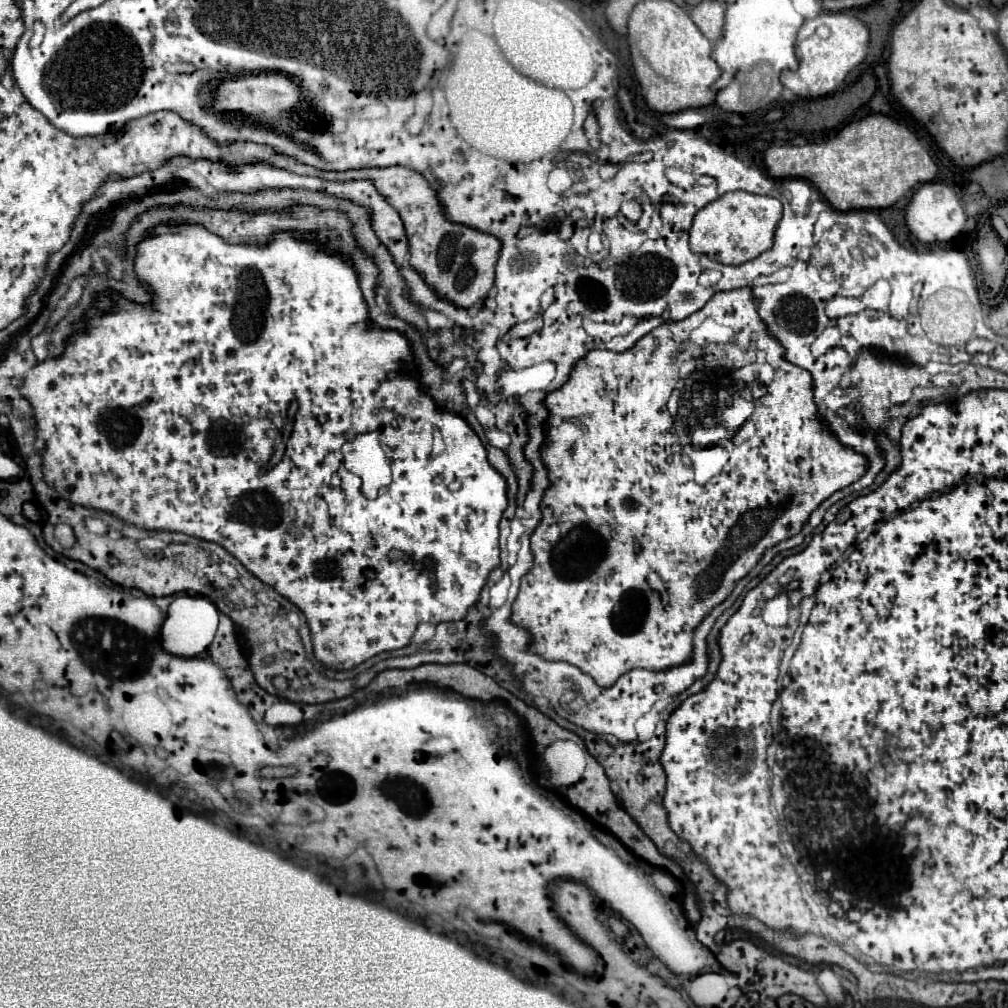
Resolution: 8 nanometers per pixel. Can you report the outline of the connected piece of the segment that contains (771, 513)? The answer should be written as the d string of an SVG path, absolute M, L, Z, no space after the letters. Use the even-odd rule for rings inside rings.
M739 288L739 290L731 290L731 292L717 292L717 294L715 294L715 296L713 296L713 298L711 298L711 300L709 300L699 312L695 312L695 314L691 314L687 320L679 320L679 322L675 322L675 324L661 324L659 328L655 328L655 330L651 330L647 336L643 336L643 340L639 340L639 344L635 344L635 348L629 348L627 352L609 352L609 350L591 350L591 352L587 352L587 356L583 356L583 360L579 360L579 364L575 364L575 368L571 370L571 376L567 378L567 384L563 384L563 388L557 388L555 392L549 392L549 394L547 394L547 400L543 400L543 404L547 404L549 418L545 420L545 442L543 442L543 446L541 446L541 456L543 456L543 464L545 464L547 474L549 474L549 488L547 488L547 492L543 494L543 500L541 500L541 506L539 506L541 512L543 512L543 518L541 518L539 526L537 526L537 528L533 530L533 534L531 534L533 568L521 578L519 594L517 594L517 598L515 598L515 602L513 602L513 610L511 610L511 622L517 624L517 626L521 626L521 628L525 628L525 630L531 634L529 652L535 652L535 654L539 654L539 656L545 658L545 660L559 660L559 662L573 664L573 666L577 666L581 672L589 674L589 676L591 676L601 688L609 688L611 684L615 684L615 682L619 680L619 676L623 676L625 672L629 672L629 670L633 670L633 668L667 670L667 668L675 668L675 666L679 666L679 664L687 664L687 660L691 660L691 648L693 648L693 632L695 632L695 628L701 624L701 620L703 620L703 618L705 618L705 616L707 616L717 604L721 604L721 602L733 592L735 584L737 584L743 576L747 576L747 572L749 572L749 570L751 570L751 568L763 558L763 552L769 550L769 548L773 548L773 546L779 544L781 540L787 540L787 538L799 534L801 528L803 528L803 524L809 520L811 512L813 512L821 502L825 502L833 492L837 492L837 490L841 490L841 488L853 484L855 480L859 480L859 478L863 476L863 472L867 470L867 456L863 456L863 454L855 452L853 448L841 444L839 438L837 438L837 436L833 434L833 430L829 428L829 424L819 416L819 408L817 408L817 404L815 404L815 400L813 400L813 380L811 380L811 374L809 374L805 368L799 368L799 366L795 366L795 364L791 364L791 362L785 360L785 356L783 356L783 346L779 344L779 340L777 340L775 336L771 336L771 332L767 330L767 324L763 324L761 316L757 314L757 302L755 302L755 298L753 298L753 294L751 294L751 288ZM709 316L713 316L717 322L723 322L725 326L731 326L731 328L735 330L735 338L739 338L739 346L741 346L743 350L749 350L749 358L755 358L755 352L757 352L759 348L763 348L763 350L767 352L767 362L775 368L775 378L773 378L773 382L767 386L767 394L760 398L757 404L755 404L755 410L750 416L750 420L755 422L755 426L757 426L755 436L753 436L751 440L739 444L739 446L731 444L731 446L729 446L729 466L725 466L723 472L717 474L713 480L709 480L705 486L699 486L699 484L693 480L693 466L691 466L691 460L689 460L689 456L681 450L681 448L685 446L685 440L683 440L679 434L671 434L671 426L673 426L673 422L671 422L671 414L669 414L669 410L667 410L667 400L669 400L669 396L671 396L671 386L673 386L673 380L675 380L675 378L671 378L671 374L677 372L677 368L683 364L683 352L695 352L695 348L689 350L687 340L683 342L681 348L679 348L679 346L677 346L677 348L669 348L671 342L667 342L667 346L665 346L665 342L659 344L659 338L687 338L689 332L693 332L693 330L695 330L705 318L709 318Z

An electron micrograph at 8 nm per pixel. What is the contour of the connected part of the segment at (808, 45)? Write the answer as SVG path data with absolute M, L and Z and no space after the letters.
M821 12L817 18L805 20L805 24L799 28L795 42L799 68L795 72L783 72L781 82L801 98L819 98L831 94L837 90L837 86L841 86L847 74L863 62L867 44L869 30L859 18L849 12Z

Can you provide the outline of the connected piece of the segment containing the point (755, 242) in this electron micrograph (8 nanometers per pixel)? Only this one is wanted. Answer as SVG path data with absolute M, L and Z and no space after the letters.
M727 192L703 206L689 228L691 250L705 254L721 264L743 264L773 246L773 232L781 220L783 206L773 196L759 196L751 192Z

